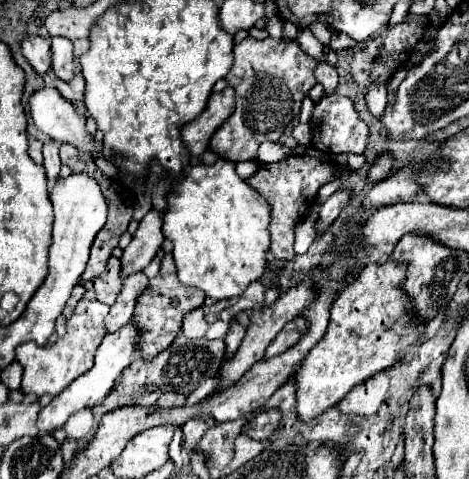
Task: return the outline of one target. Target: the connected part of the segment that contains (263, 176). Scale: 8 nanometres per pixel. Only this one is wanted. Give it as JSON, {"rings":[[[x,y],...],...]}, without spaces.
{"rings":[[[291,155],[283,161],[277,163],[267,163],[261,165],[257,175],[249,177],[247,183],[265,199],[269,199],[271,205],[271,225],[269,225],[269,233],[271,233],[271,253],[277,259],[293,259],[293,233],[297,223],[307,215],[307,209],[315,203],[317,191],[321,185],[335,181],[333,177],[333,165],[327,161],[319,161],[313,157],[299,157],[299,155]]]}

